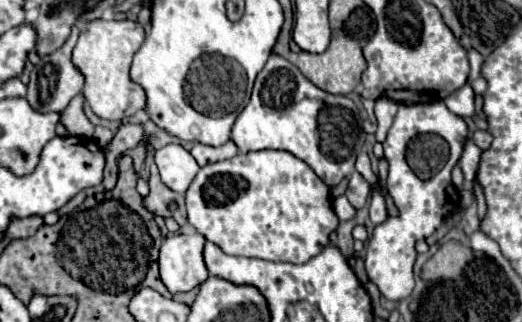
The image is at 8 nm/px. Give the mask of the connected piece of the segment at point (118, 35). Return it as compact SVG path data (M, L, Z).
M94 19L88 21L86 31L80 33L80 39L72 51L72 63L86 79L82 95L86 97L88 105L100 119L122 121L134 115L138 109L144 109L146 93L140 85L132 83L132 79L128 77L132 57L142 43L144 43L144 29L138 21L130 19L124 21Z

